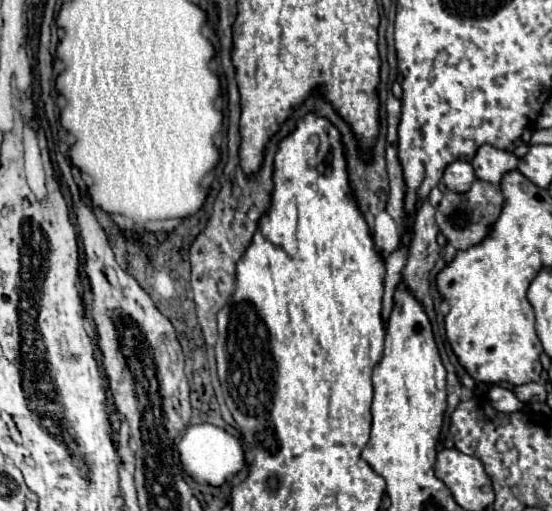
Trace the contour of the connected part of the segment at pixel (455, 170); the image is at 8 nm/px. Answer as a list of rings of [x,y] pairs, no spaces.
[[[455,161],[455,163],[451,163],[445,169],[443,181],[445,181],[445,185],[447,185],[449,191],[455,191],[455,193],[469,191],[471,183],[475,181],[475,173],[473,173],[471,163],[467,163],[467,161]]]

